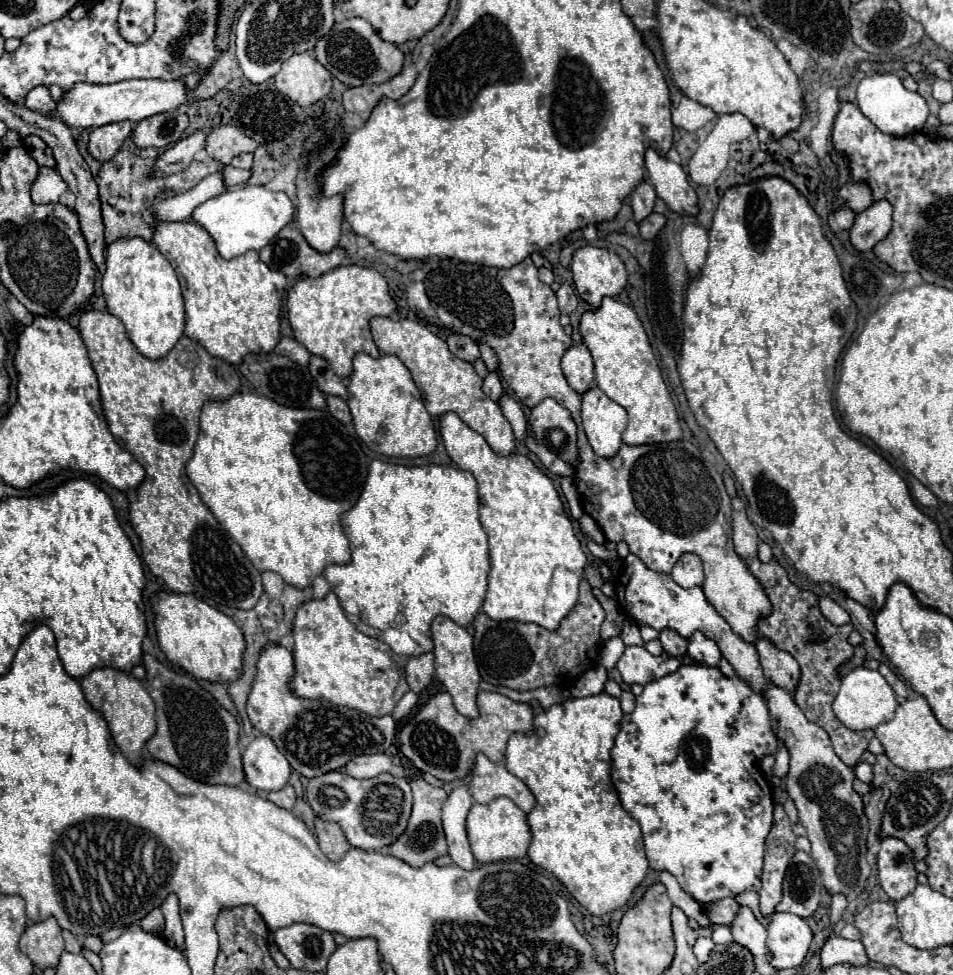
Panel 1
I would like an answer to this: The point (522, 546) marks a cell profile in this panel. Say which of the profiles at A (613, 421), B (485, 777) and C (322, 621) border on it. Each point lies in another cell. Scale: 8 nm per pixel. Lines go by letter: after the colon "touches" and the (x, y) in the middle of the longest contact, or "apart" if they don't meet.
A: apart
B: apart
C: apart

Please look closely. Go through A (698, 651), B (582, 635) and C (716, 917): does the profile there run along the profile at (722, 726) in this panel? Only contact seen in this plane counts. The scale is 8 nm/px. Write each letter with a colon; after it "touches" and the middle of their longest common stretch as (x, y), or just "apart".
A: touches (705, 665)
B: apart
C: touches (719, 899)

